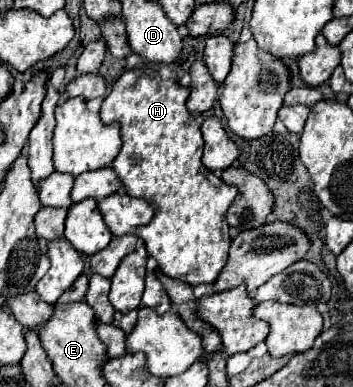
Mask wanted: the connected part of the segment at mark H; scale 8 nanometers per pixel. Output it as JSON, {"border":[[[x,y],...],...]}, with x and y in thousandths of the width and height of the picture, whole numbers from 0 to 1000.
{"border":[[[365,181],[343,191],[326,212],[314,243],[292,258],[286,310],[297,320],[337,315],[348,382],[320,419],[320,439],[348,470],[348,486],[365,506],[399,506],[422,517],[439,537],[439,558],[428,579],[388,589],[382,605],[411,620],[422,661],[433,661],[450,682],[450,698],[496,724],[524,734],[592,734],[609,729],[626,693],[643,677],[643,651],[654,630],[649,581],[637,568],[643,537],[671,506],[671,486],[637,475],[598,439],[581,450],[581,429],[569,419],[575,403],[575,351],[564,320],[535,295],[524,264],[535,253],[535,227],[507,222],[496,207],[456,207],[445,196],[416,196],[399,181]]]}

